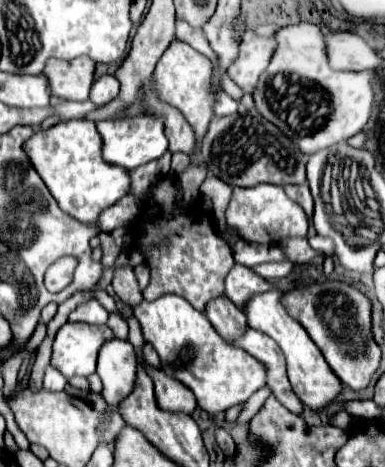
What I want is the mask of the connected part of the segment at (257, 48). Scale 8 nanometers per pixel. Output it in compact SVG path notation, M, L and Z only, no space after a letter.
M249 28L243 36L239 58L229 68L229 78L245 92L251 94L255 90L267 62L271 62L271 54L275 54L275 38L261 36L255 28Z

